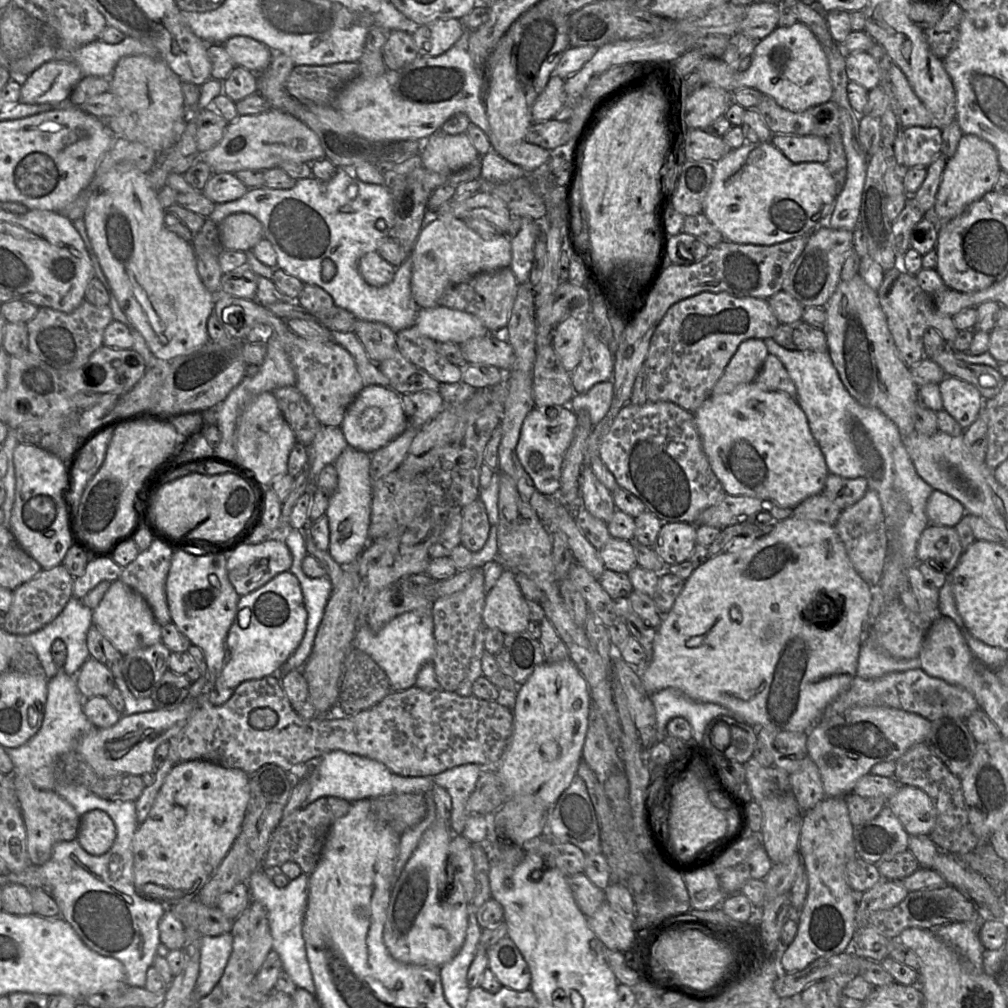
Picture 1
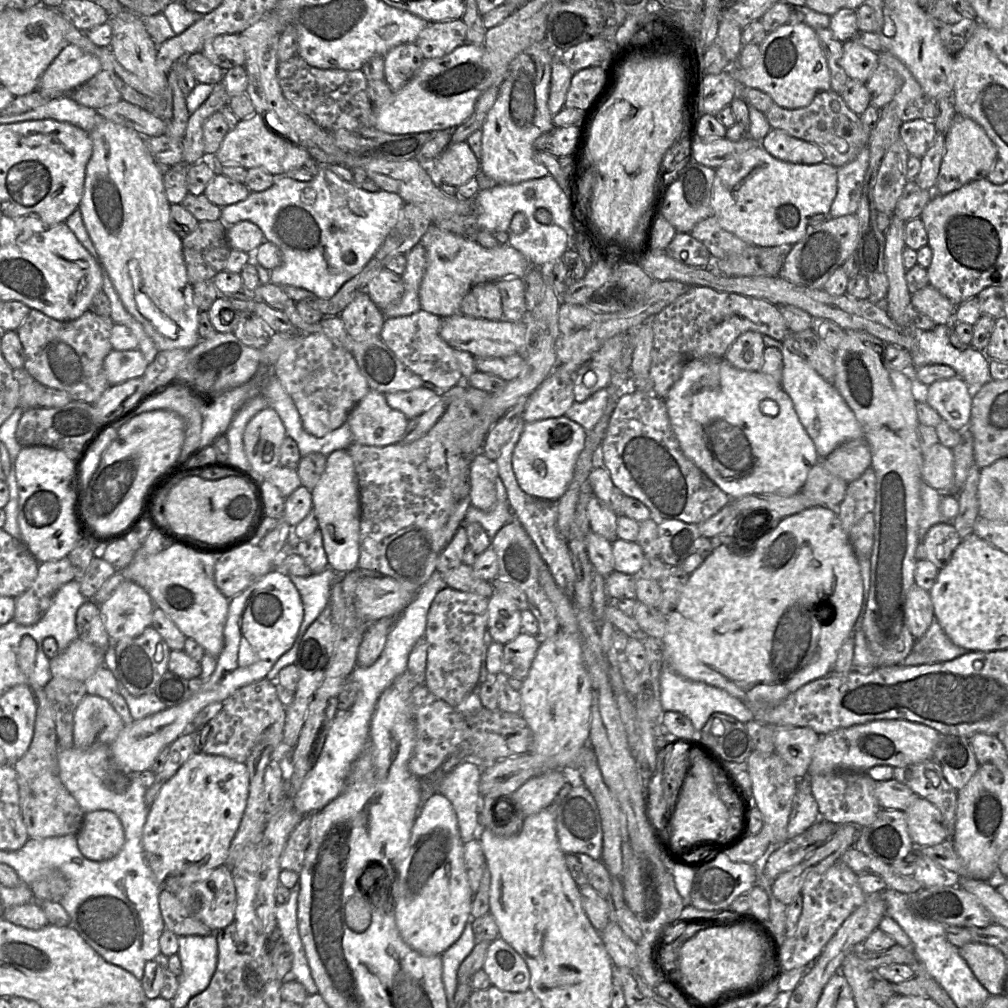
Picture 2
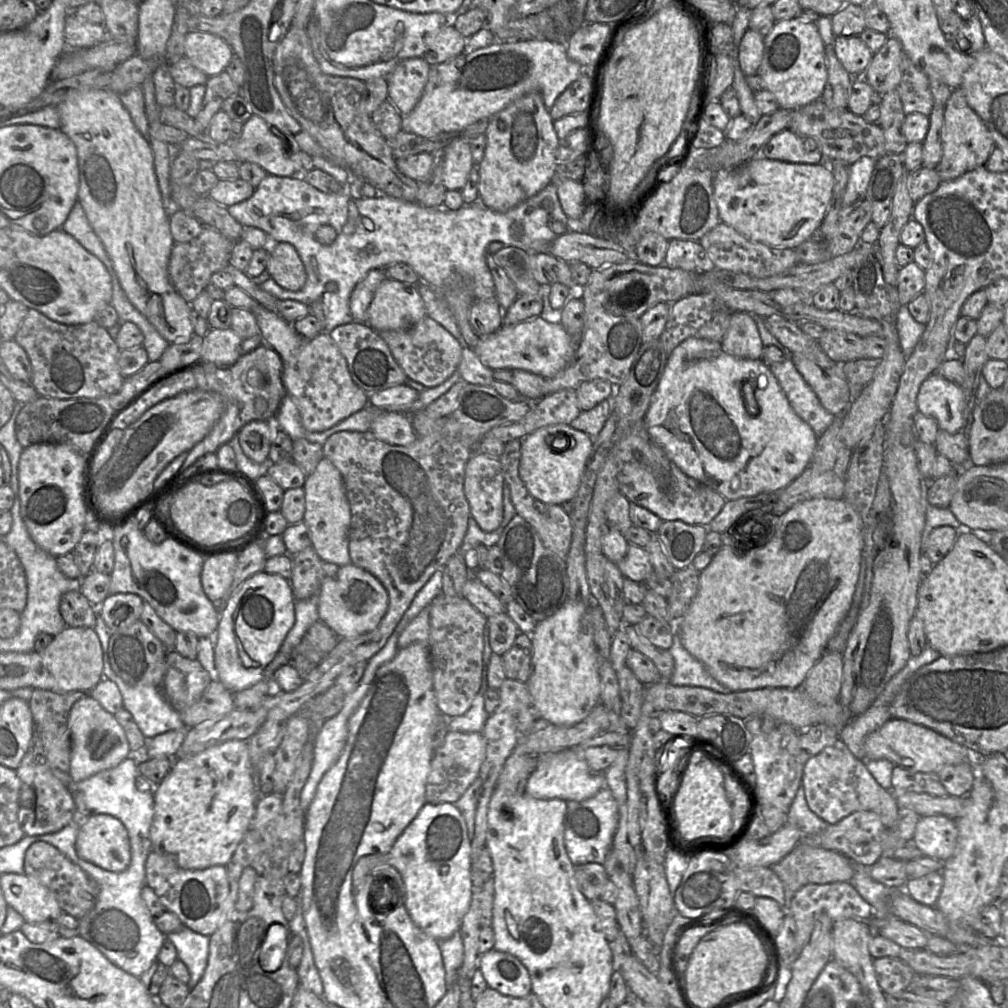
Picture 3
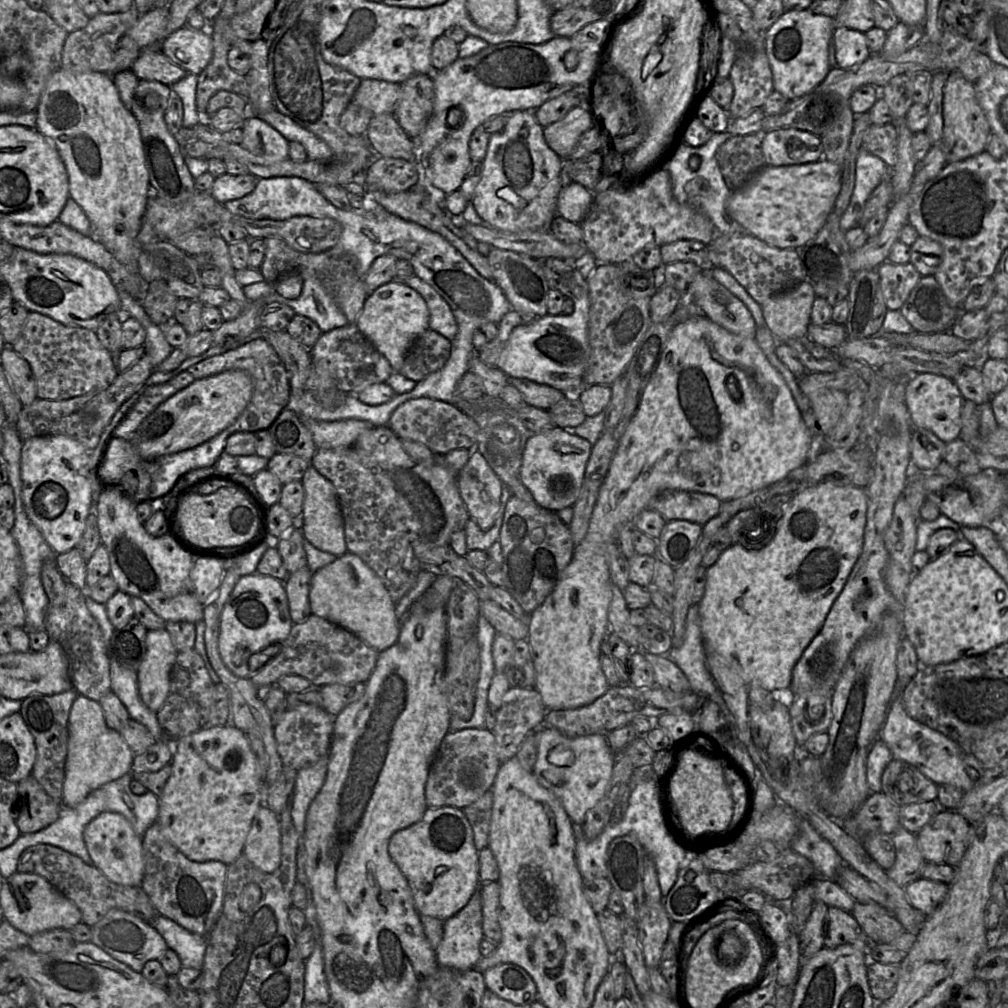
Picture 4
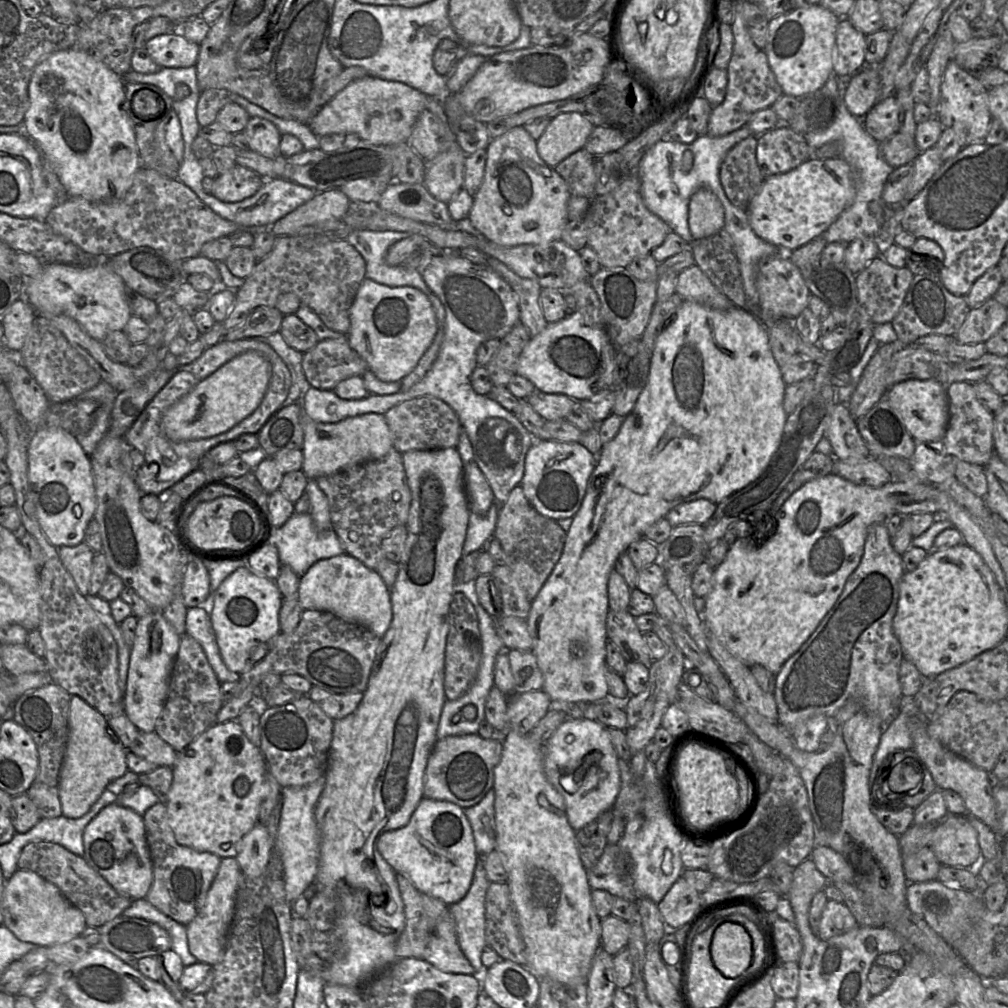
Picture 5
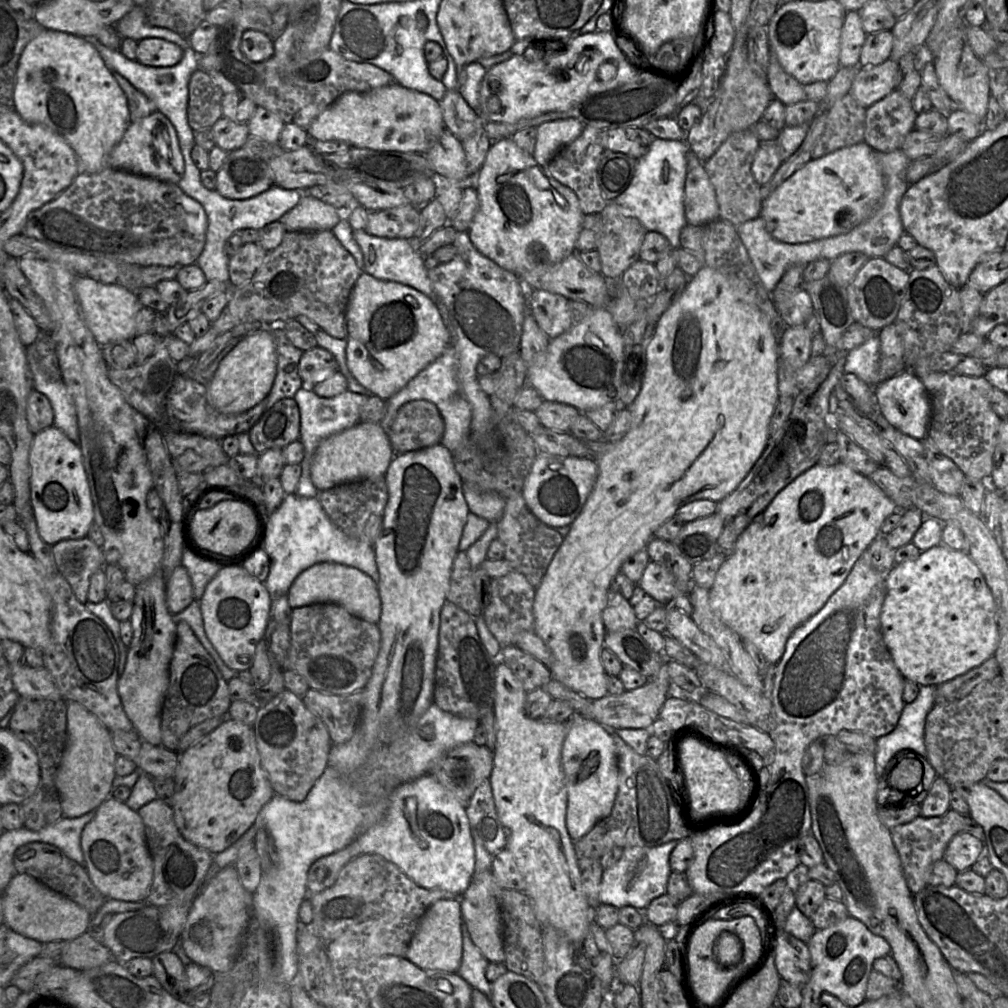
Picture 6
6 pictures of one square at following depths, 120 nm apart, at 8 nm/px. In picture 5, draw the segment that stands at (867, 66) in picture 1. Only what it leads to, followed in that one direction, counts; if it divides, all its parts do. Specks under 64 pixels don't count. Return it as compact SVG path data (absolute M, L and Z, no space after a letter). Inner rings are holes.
M847 17L840 18L834 54L834 73L837 76L849 78L866 65L865 36Z

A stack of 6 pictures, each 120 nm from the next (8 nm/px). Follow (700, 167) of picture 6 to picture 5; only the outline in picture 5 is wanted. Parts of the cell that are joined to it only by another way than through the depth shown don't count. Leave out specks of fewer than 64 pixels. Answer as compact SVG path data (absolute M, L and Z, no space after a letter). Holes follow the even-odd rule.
M700 188L690 198L688 221L694 240L710 237L724 229L724 207L711 190Z

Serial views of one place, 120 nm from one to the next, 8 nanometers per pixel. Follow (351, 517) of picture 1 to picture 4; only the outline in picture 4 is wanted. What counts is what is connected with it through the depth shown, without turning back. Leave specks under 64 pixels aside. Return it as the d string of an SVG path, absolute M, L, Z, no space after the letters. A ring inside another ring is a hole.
M310 465L303 477L304 502L302 513L302 532L304 538L317 549L336 557L347 553L344 521L337 494L333 484Z

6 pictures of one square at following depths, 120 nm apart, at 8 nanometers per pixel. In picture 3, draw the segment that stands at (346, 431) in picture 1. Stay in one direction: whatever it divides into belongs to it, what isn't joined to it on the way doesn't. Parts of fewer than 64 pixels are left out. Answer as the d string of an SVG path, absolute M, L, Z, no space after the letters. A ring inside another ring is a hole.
M379 411L370 430L373 435L387 444L408 446L417 438L410 416L399 412Z

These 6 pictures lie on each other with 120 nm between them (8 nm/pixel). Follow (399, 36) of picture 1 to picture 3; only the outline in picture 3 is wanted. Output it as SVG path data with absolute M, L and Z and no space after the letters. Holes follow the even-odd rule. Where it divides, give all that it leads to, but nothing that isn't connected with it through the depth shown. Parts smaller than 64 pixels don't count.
M423 56L412 57L401 61L387 77L389 100L403 116L410 114L419 102L429 69Z

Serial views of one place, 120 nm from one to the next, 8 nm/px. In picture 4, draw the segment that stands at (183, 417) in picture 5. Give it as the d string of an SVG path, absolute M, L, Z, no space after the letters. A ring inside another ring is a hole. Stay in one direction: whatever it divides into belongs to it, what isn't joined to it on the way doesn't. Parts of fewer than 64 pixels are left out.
M230 370L195 379L189 386L161 403L144 419L131 444L145 460L196 447L232 425L248 405L252 393L252 378L243 370Z

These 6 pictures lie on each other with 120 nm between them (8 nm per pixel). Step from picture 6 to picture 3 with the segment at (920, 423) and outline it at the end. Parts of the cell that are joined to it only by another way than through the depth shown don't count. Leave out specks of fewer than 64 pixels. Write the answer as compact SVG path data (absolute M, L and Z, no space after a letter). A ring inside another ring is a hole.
M935 372L920 386L917 409L918 412L933 418L939 429L951 434L963 431L966 425L962 387Z

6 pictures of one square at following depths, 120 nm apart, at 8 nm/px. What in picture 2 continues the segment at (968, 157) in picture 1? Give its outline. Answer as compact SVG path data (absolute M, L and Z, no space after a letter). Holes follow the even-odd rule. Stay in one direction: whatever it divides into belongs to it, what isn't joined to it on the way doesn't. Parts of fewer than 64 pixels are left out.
M956 112L945 134L944 155L934 194L945 195L971 181L987 178L997 159L997 148L985 130L973 119Z

